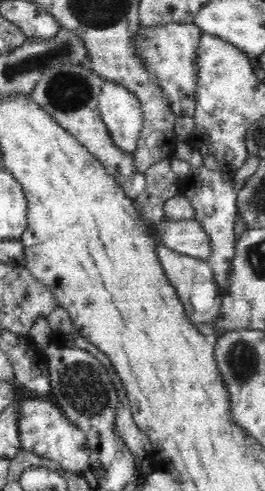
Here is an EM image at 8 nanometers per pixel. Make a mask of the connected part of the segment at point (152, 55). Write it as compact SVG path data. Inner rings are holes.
M190 21L165 22L155 25L140 24L131 38L131 44L135 46L135 57L144 71L150 75L151 82L157 85L161 101L176 119L184 116L192 117L195 113L193 86L196 73L193 69L193 60L201 33L201 30Z

